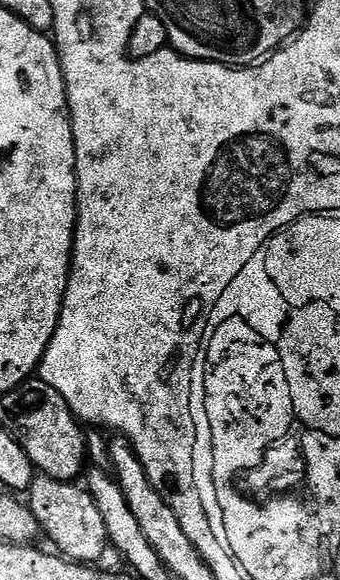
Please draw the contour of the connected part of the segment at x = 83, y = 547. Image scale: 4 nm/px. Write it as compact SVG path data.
M38 476L26 491L26 501L34 512L34 520L38 520L41 531L46 538L48 534L49 540L57 546L53 547L63 557L74 562L96 564L104 553L109 553L106 520L102 520L98 504L94 504L91 492L83 485Z

